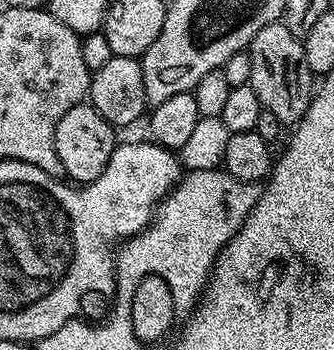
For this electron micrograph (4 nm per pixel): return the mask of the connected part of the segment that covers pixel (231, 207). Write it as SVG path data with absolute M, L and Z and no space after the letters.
M222 167L184 172L174 189L159 202L150 225L118 246L114 254L115 269L123 269L123 289L127 289L127 277L131 281L149 275L163 277L169 283L169 291L173 291L176 314L190 314L207 288L219 252L243 226L260 192L258 184L233 179Z

